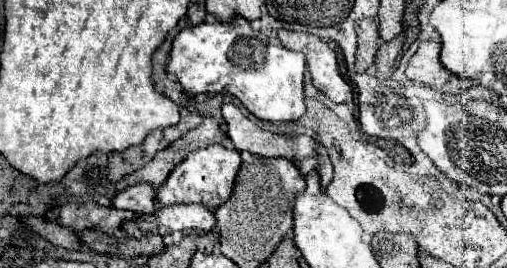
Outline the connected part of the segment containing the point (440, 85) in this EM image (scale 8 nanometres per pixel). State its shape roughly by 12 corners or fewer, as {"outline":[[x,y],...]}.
{"outline":[[438,40],[422,42],[406,76],[452,96],[474,82],[444,70]]}

